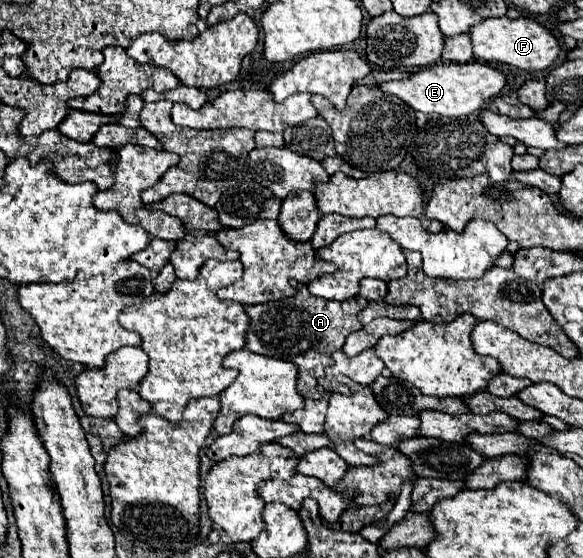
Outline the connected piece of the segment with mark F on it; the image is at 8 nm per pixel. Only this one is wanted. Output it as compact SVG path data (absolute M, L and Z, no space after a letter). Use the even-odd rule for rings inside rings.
M498 17L498 19L486 19L480 21L470 29L470 37L474 41L474 57L486 63L506 63L512 67L518 67L522 71L540 71L556 63L556 59L562 53L560 39L540 25L538 21L530 17L518 17L518 19L508 19L508 17Z

